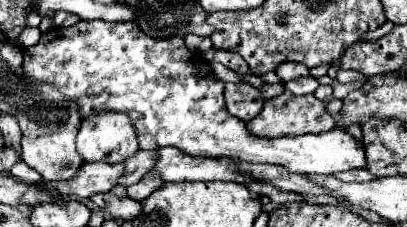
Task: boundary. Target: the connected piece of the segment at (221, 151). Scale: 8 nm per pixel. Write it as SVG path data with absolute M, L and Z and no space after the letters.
M79 21L73 27L47 31L41 35L39 43L23 49L23 71L45 83L53 83L61 93L73 97L79 103L83 119L99 111L123 111L135 121L139 133L141 149L155 151L161 147L177 147L197 157L233 157L247 163L269 163L283 165L291 173L317 173L333 175L349 169L365 169L365 149L359 139L349 135L345 129L333 129L329 133L317 135L283 135L283 137L255 137L247 131L247 125L231 117L225 109L223 87L225 83L217 79L211 71L209 61L197 53L191 53L181 37L153 39L143 33L135 23L107 23L107 21Z

